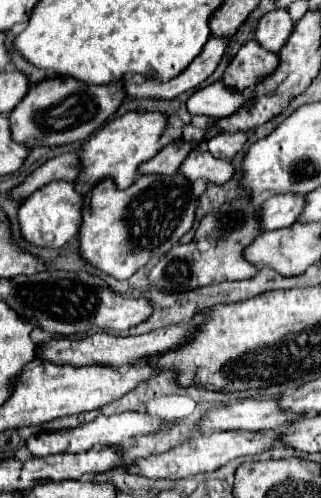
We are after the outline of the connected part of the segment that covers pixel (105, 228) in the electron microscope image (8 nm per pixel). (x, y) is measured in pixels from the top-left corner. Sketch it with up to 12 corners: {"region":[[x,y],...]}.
{"region":[[178,173],[104,179],[84,199],[80,257],[124,281],[190,231]]}

